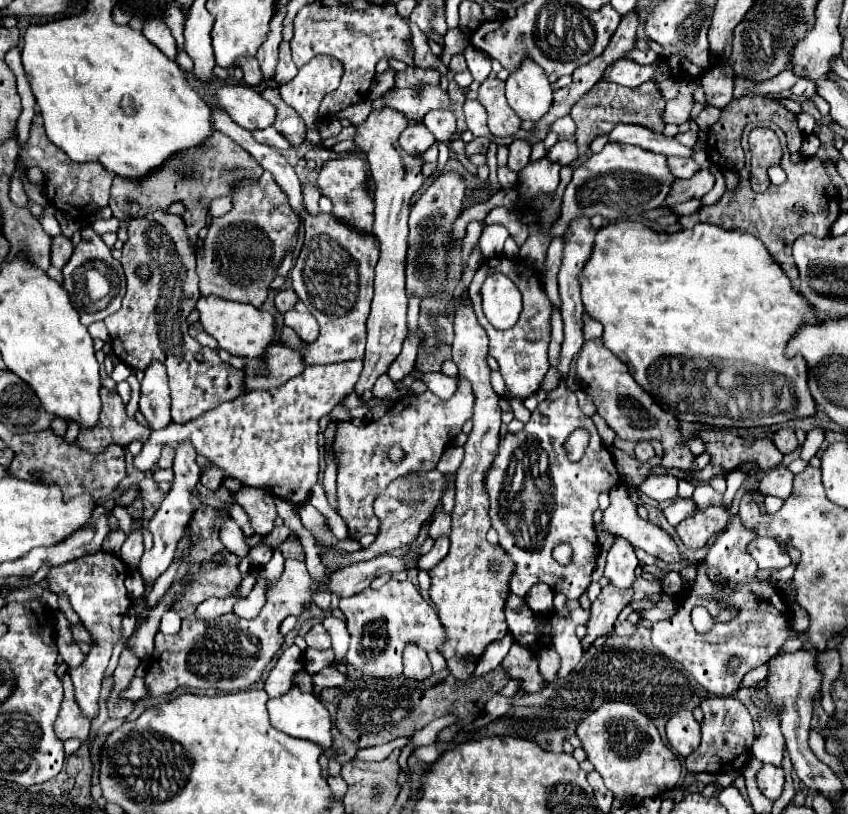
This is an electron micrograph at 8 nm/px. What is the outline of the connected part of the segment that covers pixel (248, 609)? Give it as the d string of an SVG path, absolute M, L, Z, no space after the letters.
M257 583L257 587L251 591L251 595L247 595L243 601L239 601L235 605L233 613L237 613L243 619L251 619L261 611L263 603L265 603L265 583Z

